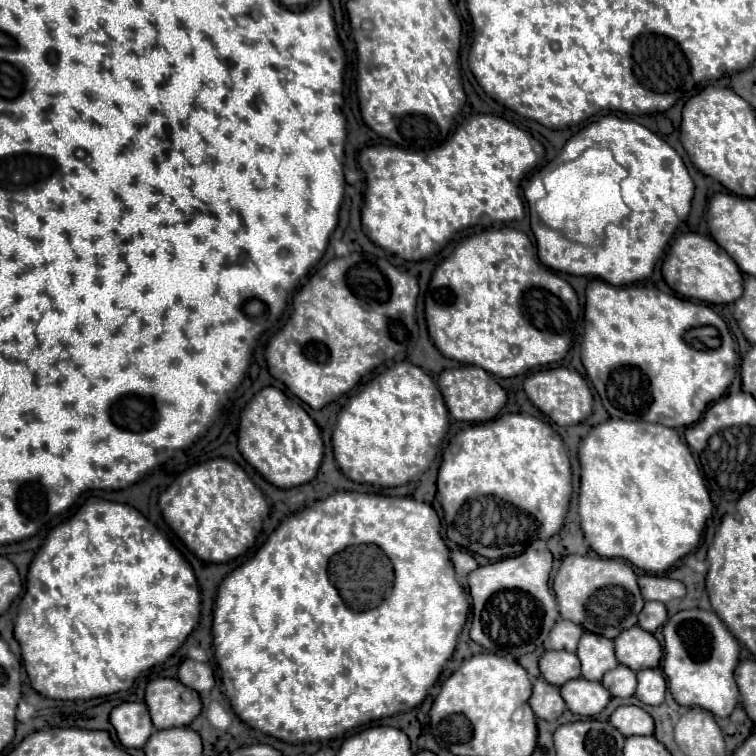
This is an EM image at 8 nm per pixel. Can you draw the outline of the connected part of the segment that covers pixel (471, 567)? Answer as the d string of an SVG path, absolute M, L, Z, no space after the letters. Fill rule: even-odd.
M454 550L452 552L452 562L454 562L454 568L456 568L458 576L468 576L470 572L474 572L478 568L476 558L466 550Z

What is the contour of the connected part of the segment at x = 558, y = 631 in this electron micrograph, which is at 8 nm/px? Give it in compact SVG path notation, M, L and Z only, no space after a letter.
M558 618L556 626L550 632L550 648L576 652L576 646L582 634L584 634L584 628L580 628L580 624L572 624L570 620Z

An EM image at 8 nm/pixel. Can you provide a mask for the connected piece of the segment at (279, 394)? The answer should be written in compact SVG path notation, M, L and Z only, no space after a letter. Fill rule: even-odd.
M262 388L240 414L238 448L244 460L254 466L270 484L278 488L294 488L316 478L322 462L322 436L316 422L306 410L280 388Z

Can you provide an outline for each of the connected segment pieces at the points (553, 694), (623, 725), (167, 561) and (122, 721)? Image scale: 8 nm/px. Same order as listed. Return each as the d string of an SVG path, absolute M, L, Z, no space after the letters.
M536 678L530 706L540 720L558 720L566 710L566 702L560 696L560 688L548 684L544 678Z
M620 706L612 712L610 724L618 728L624 736L634 734L654 734L652 716L640 706Z
M88 500L73 517L48 532L40 552L32 560L28 576L26 576L26 594L18 606L14 636L22 646L24 668L28 672L32 688L38 694L54 698L54 700L78 700L78 698L90 700L90 698L128 690L142 670L148 670L148 668L164 662L168 656L172 656L178 650L178 646L188 638L188 634L194 630L198 620L200 620L200 590L198 590L194 572L192 572L190 564L182 558L182 554L136 508L118 504L118 502L108 502L108 500L94 502Z
M124 702L110 714L110 722L116 728L118 740L126 748L142 748L154 730L144 702Z

